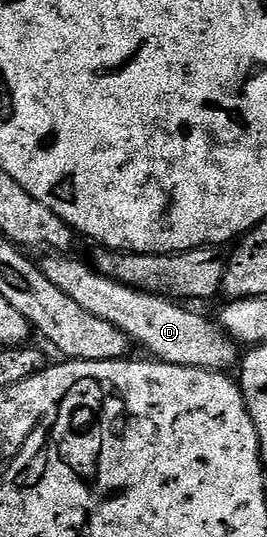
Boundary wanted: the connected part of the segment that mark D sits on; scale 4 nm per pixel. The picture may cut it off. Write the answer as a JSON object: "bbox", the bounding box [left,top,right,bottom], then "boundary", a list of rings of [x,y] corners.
{"bbox":[38,252,242,372],"boundary":[[[48,252],[43,255],[44,259],[39,259],[38,265],[40,271],[46,276],[46,280],[50,280],[50,284],[54,284],[54,288],[62,288],[62,292],[66,292],[66,296],[70,296],[70,300],[74,300],[74,304],[81,305],[86,308],[86,312],[90,312],[92,316],[99,316],[102,320],[110,320],[110,324],[114,324],[114,328],[118,328],[122,332],[126,332],[126,336],[133,343],[136,342],[140,346],[145,346],[149,350],[153,359],[161,362],[169,362],[175,366],[193,366],[194,368],[202,368],[203,370],[219,370],[228,372],[239,363],[242,357],[241,347],[234,341],[230,335],[225,332],[219,324],[219,321],[203,318],[200,314],[195,314],[192,310],[187,310],[187,305],[181,304],[179,301],[173,300],[167,296],[159,294],[147,294],[145,290],[136,290],[133,286],[127,286],[121,282],[115,282],[112,278],[101,274],[99,270],[88,266],[84,262],[79,262],[73,255],[68,252]]]}

